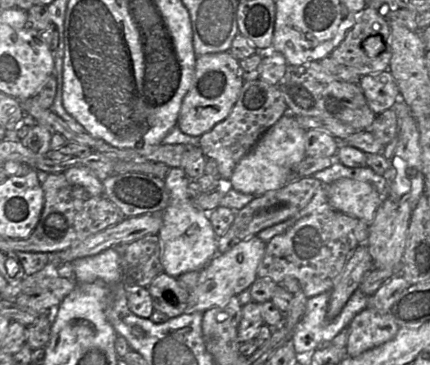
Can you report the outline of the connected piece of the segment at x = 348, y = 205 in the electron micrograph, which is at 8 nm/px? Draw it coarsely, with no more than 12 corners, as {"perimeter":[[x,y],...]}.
{"perimeter":[[367,182],[326,186],[332,209],[371,223],[382,196]]}

